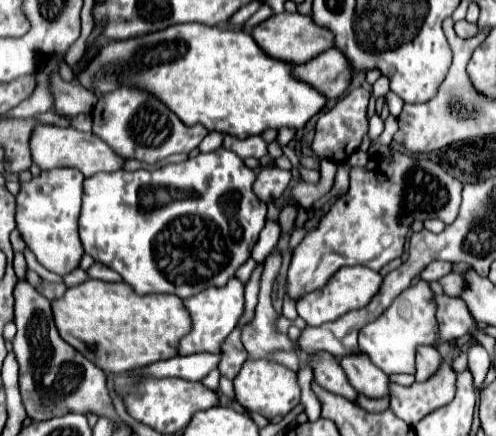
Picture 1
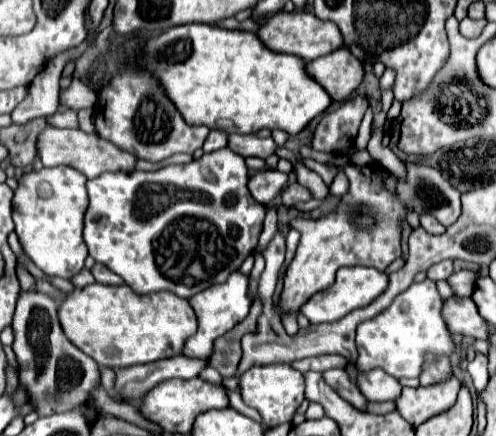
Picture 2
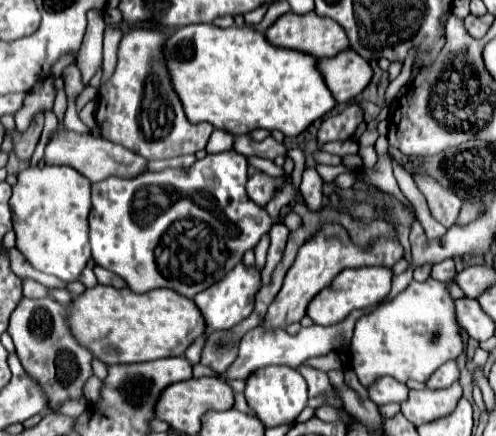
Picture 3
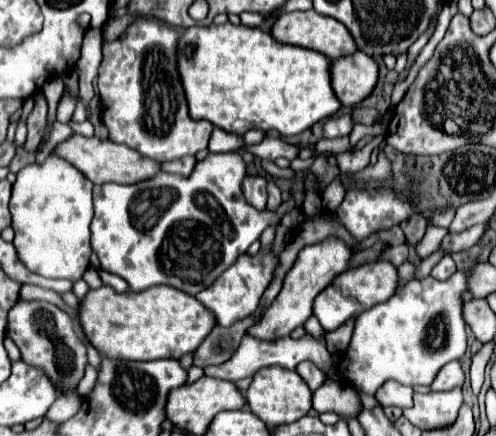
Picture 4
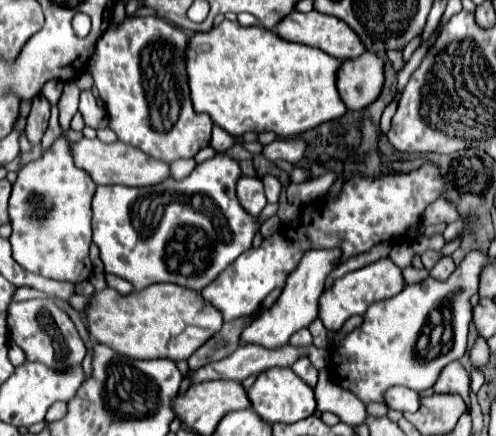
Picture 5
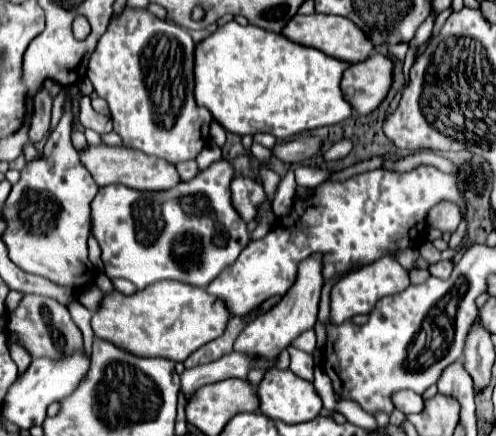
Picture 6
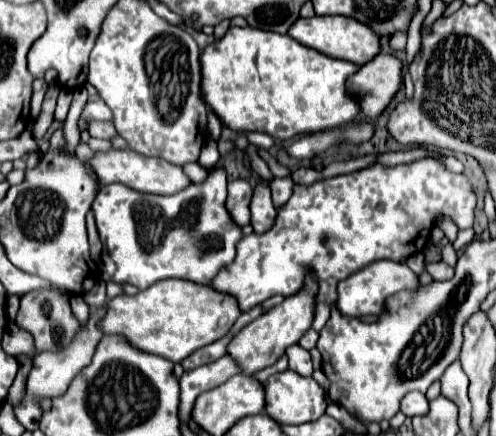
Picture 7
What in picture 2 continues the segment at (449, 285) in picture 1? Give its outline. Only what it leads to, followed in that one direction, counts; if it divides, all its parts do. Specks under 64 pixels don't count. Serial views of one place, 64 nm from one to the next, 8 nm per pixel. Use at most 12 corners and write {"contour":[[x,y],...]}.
{"contour":[[454,272],[446,282],[454,296],[472,296],[478,272]]}

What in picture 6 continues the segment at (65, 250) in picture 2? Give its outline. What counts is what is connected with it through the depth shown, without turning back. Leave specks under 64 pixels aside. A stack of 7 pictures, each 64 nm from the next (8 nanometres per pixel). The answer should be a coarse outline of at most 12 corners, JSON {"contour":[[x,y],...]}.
{"contour":[[70,86],[2,210],[24,272],[82,290],[98,184],[70,142]]}

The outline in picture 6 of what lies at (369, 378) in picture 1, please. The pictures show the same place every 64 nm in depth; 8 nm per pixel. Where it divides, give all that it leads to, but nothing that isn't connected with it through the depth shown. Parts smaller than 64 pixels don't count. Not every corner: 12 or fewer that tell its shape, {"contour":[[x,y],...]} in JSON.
{"contour":[[412,390],[394,392],[394,408],[404,414],[422,412],[424,400]]}

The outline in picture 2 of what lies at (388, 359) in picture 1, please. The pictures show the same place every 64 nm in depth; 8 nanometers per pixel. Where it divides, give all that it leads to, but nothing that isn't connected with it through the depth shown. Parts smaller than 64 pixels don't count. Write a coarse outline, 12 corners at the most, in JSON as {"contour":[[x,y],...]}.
{"contour":[[432,280],[356,334],[360,372],[418,378],[454,352]]}

